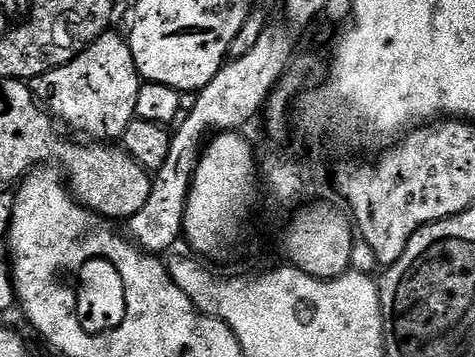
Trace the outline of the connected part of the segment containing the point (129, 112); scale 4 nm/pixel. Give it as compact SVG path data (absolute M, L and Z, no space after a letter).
M114 31L100 35L84 53L78 53L67 65L46 73L38 85L38 92L47 96L46 108L69 128L88 133L91 139L122 138L126 128L137 117L135 108L141 78L128 38L118 37Z

